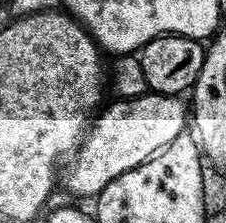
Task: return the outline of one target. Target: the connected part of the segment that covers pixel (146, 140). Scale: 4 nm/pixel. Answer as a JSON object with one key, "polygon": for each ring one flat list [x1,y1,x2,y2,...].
{"polygon":[[145,93,134,98,118,97,114,101,111,107,103,106,97,112,85,139,65,164,64,187,71,196,96,197,109,183,116,181,116,177,148,162,187,130,188,107,179,96]]}

